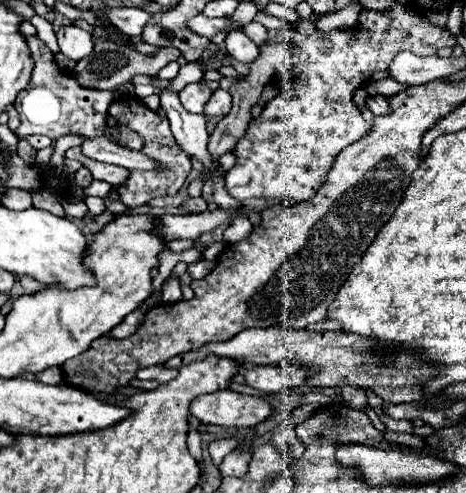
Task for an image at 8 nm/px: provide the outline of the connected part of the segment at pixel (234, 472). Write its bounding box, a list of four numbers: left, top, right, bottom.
[219,447,251,477]

